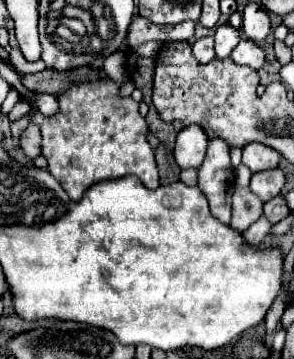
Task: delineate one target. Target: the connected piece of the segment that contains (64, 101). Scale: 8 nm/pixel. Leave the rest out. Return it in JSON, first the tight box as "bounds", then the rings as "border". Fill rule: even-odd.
{"bounds":[41,79,159,201],"border":[[[99,79],[75,83],[57,95],[59,111],[41,123],[41,153],[47,159],[49,173],[61,183],[67,195],[77,201],[97,181],[137,175],[147,189],[159,187],[155,151],[147,141],[147,121],[139,113],[139,103],[121,97],[119,83]]]}

